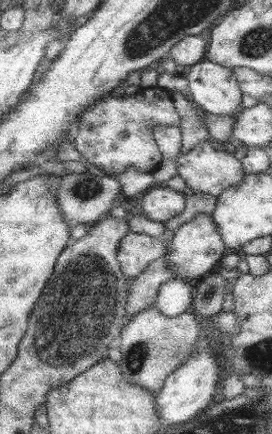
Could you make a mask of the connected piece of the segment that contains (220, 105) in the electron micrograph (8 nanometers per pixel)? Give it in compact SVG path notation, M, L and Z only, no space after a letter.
M202 60L190 67L190 73L184 76L190 83L189 90L194 103L197 103L206 114L230 116L241 104L241 91L233 78L232 71L210 60Z

